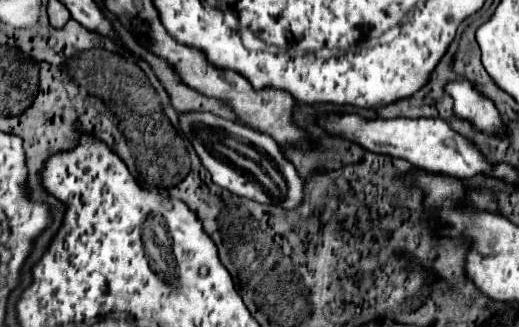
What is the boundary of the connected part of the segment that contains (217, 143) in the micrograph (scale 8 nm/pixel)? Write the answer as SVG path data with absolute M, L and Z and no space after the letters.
M182 113L180 127L192 141L204 167L210 171L212 181L222 189L266 205L280 205L286 209L300 205L300 199L304 197L304 181L270 135L220 119L212 113Z

